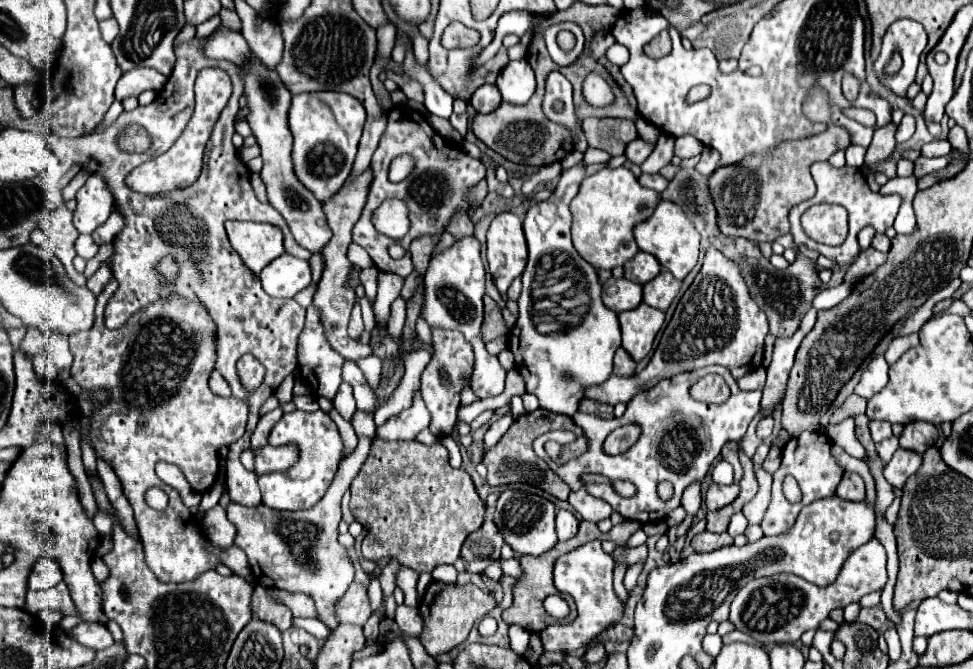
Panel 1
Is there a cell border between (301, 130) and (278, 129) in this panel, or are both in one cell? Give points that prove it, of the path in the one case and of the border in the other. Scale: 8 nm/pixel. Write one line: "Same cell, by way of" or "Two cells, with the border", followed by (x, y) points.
Two cells, with the border (293, 95), (290, 109), (288, 110), (288, 126), (293, 138), (291, 151), (293, 169), (298, 180), (312, 192), (316, 200), (323, 203)

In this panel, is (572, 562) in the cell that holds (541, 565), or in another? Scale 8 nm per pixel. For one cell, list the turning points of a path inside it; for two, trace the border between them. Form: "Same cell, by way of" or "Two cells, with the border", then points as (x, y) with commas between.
Two cells, with the border (561, 594), (556, 586), (554, 586), (553, 569), (555, 561), (562, 554), (572, 552), (572, 550), (582, 546), (582, 544), (592, 540), (601, 541)

